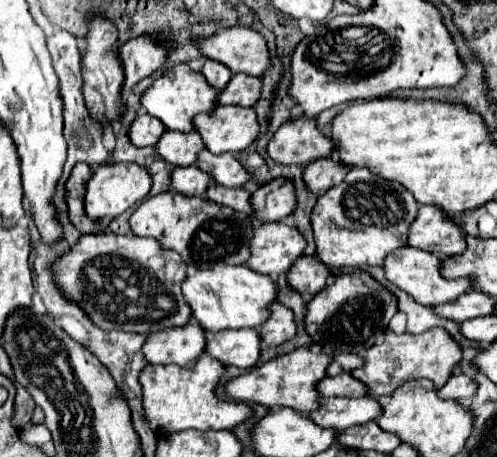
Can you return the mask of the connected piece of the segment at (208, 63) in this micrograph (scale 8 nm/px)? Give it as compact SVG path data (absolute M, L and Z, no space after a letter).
M205 60L201 74L207 78L207 82L219 90L223 90L229 84L229 78L233 74L229 74L229 70L225 70L225 66L221 66L221 62L213 62L213 60Z

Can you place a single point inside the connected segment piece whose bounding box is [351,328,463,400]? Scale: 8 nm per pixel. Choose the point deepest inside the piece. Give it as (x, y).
(433, 354)

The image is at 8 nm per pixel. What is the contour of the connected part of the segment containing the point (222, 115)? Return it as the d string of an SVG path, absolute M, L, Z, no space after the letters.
M217 106L211 114L199 114L195 128L213 154L243 152L259 136L255 108L241 106Z

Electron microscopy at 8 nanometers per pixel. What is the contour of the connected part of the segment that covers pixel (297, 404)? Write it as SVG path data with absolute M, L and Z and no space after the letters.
M297 348L291 354L277 356L261 366L255 366L251 372L233 378L227 384L227 396L231 398L245 398L239 402L257 402L263 406L289 406L299 412L309 414L309 410L317 410L317 402L321 394L317 390L319 380L327 376L327 366L331 364L329 354L315 354L309 348Z

